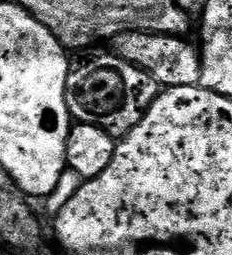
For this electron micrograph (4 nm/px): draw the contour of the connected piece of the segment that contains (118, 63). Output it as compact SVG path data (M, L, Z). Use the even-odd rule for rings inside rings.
M106 50L99 54L87 53L87 58L71 69L66 81L66 99L74 122L96 124L112 135L125 136L140 124L150 105L158 99L160 87L146 70Z

